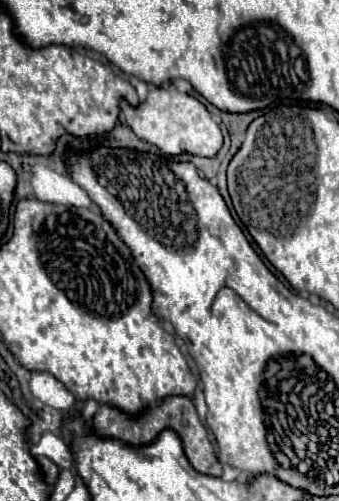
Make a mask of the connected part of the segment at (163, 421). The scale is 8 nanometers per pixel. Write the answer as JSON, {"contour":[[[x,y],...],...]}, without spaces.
{"contour":[[[171,396],[171,398],[165,398],[161,404],[149,408],[147,412],[143,412],[141,416],[133,418],[133,416],[127,416],[123,414],[121,410],[117,408],[111,408],[111,406],[99,406],[97,414],[93,416],[93,422],[91,422],[91,430],[99,436],[107,436],[107,438],[117,438],[117,440],[131,440],[135,444],[151,444],[157,440],[157,436],[163,432],[163,430],[173,430],[177,432],[177,436],[181,438],[183,442],[183,450],[185,450],[185,456],[189,458],[191,466],[201,472],[201,474],[209,474],[209,476],[221,476],[221,464],[217,462],[215,458],[215,452],[213,452],[213,446],[207,438],[207,432],[205,432],[205,426],[201,424],[197,412],[195,412],[195,406],[193,406],[193,400],[191,398],[185,398],[185,396]]]}

